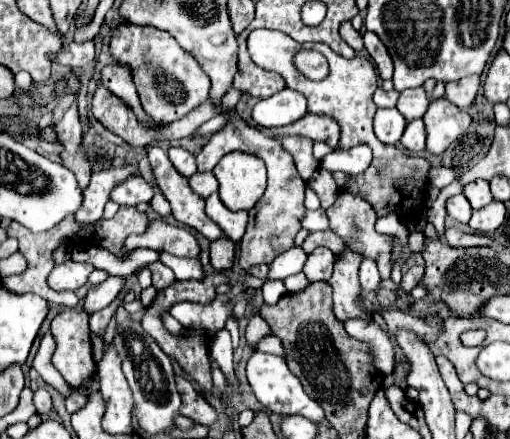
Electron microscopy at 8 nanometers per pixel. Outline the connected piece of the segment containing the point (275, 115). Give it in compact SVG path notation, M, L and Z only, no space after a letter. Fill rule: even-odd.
M288 87L268 99L260 99L252 111L254 123L260 127L266 127L266 129L290 125L290 123L302 119L304 115L306 115L304 95L300 95Z

